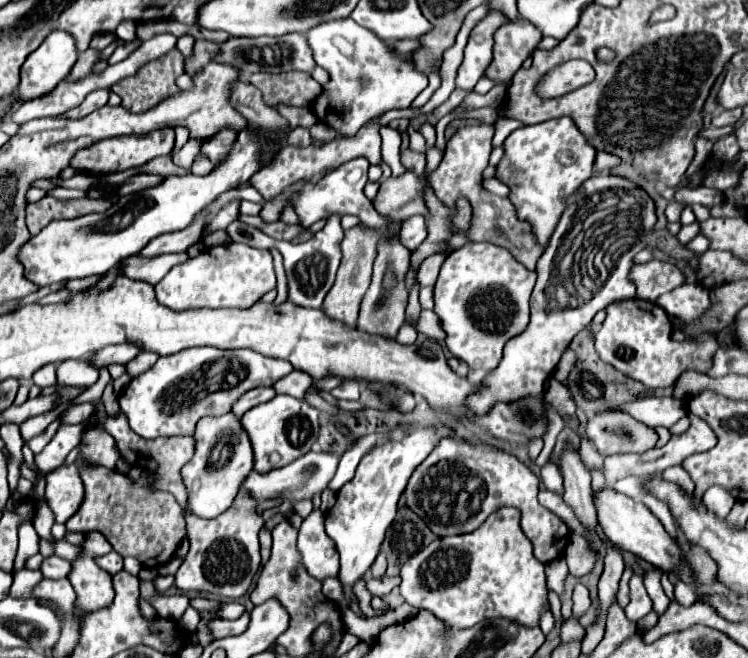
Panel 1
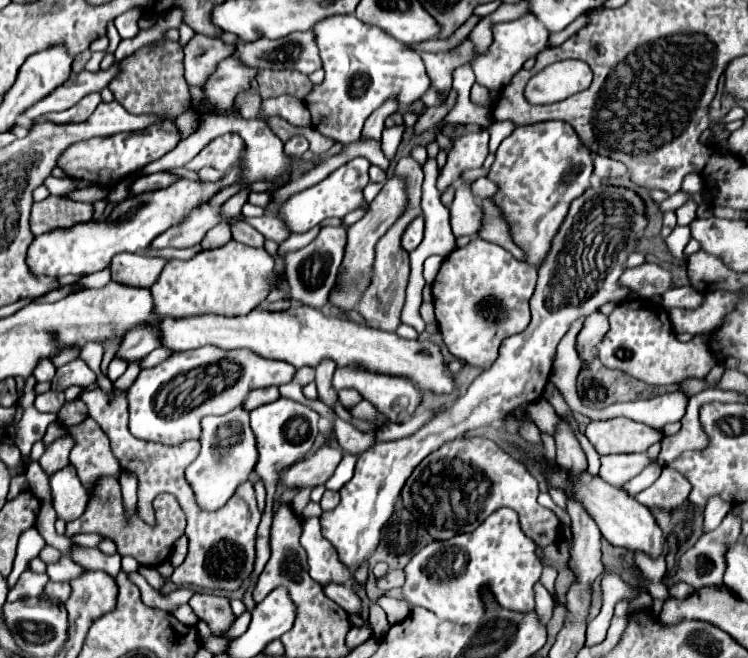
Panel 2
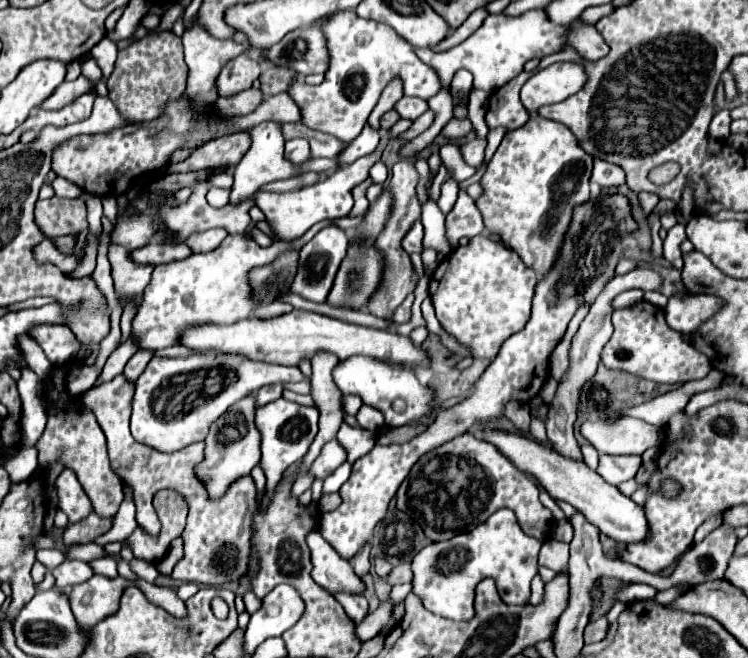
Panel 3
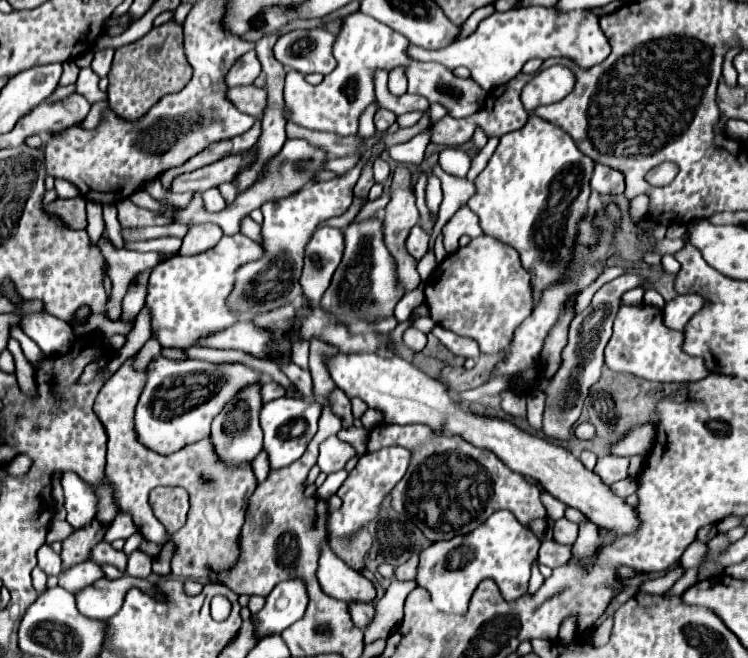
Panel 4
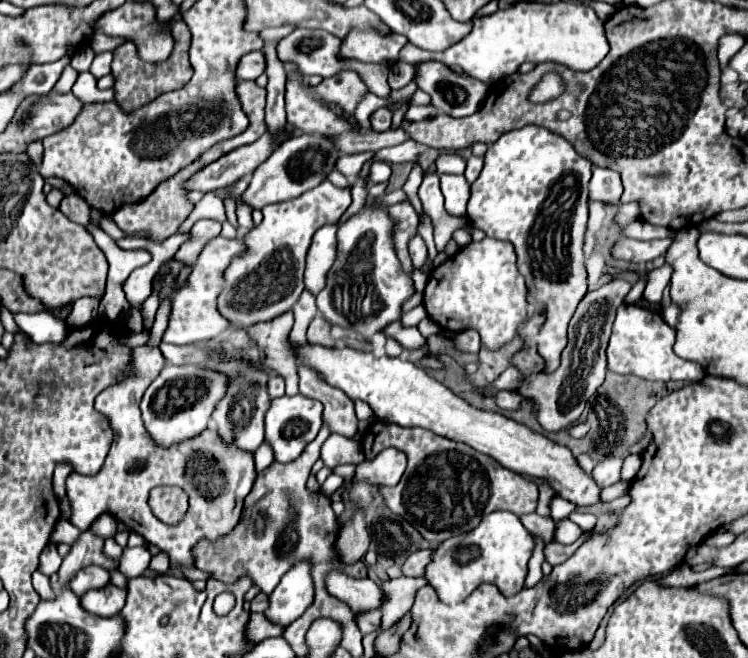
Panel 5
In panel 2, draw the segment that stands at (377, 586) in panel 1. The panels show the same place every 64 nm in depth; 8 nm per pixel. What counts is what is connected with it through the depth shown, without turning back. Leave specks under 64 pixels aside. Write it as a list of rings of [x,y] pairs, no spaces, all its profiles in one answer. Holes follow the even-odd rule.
[[[398,568],[398,570],[390,570],[384,578],[380,578],[378,586],[384,590],[392,590],[392,588],[400,588],[404,584],[404,580],[406,580],[406,574],[402,568]]]

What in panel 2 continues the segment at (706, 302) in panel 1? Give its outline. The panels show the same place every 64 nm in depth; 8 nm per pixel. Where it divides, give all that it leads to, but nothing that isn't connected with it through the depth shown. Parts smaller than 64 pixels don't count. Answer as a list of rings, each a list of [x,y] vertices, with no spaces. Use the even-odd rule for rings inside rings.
[[[690,286],[670,288],[668,292],[662,294],[662,306],[666,306],[666,308],[676,306],[676,308],[690,310],[690,308],[696,308],[698,304],[702,304],[702,298],[704,296],[700,292],[696,292],[694,288],[690,288]]]

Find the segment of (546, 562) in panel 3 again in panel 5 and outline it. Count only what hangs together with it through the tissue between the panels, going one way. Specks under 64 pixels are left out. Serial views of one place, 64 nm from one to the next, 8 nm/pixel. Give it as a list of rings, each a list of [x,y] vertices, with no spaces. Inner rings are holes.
[[[586,532],[574,542],[574,544],[570,544],[570,546],[564,546],[564,544],[558,544],[558,542],[552,542],[552,544],[546,544],[546,548],[544,548],[544,556],[546,556],[546,560],[552,564],[552,566],[556,566],[556,564],[562,564],[562,562],[566,562],[582,544],[586,542]]]

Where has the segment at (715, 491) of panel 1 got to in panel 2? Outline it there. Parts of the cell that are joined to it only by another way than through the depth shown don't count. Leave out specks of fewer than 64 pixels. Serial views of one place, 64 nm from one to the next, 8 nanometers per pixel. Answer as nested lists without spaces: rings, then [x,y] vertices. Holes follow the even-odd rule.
[[[710,498],[706,512],[704,512],[704,520],[702,520],[702,532],[714,530],[722,522],[722,518],[728,514],[730,508],[732,508],[732,504],[722,502],[720,498]]]

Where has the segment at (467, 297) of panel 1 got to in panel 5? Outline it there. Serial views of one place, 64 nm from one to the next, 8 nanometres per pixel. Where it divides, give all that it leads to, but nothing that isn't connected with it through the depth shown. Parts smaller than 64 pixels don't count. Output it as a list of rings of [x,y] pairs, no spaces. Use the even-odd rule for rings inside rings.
[[[484,238],[448,258],[432,270],[432,278],[424,290],[424,308],[428,318],[440,322],[442,328],[446,326],[450,332],[476,328],[482,344],[490,350],[510,342],[516,336],[518,324],[528,316],[526,284],[516,268],[514,246],[510,242]]]

